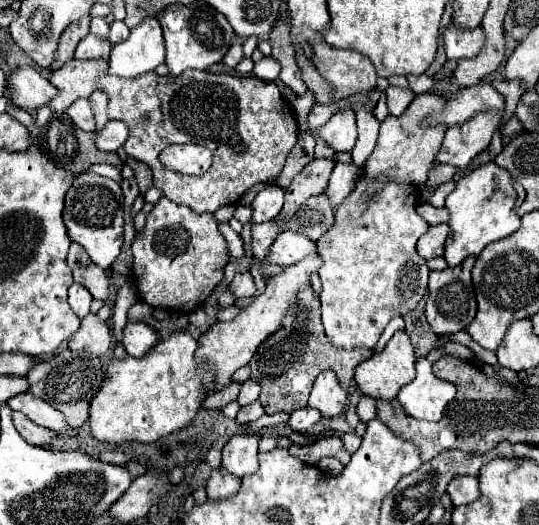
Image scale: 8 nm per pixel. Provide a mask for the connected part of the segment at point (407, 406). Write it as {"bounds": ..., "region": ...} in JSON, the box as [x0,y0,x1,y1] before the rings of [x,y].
{"bounds":[398,358,456,422],"region":[[[422,358],[416,362],[416,378],[400,390],[398,402],[407,415],[437,422],[444,414],[444,406],[454,396],[456,388],[446,380],[436,378],[432,374],[432,364]]]}

